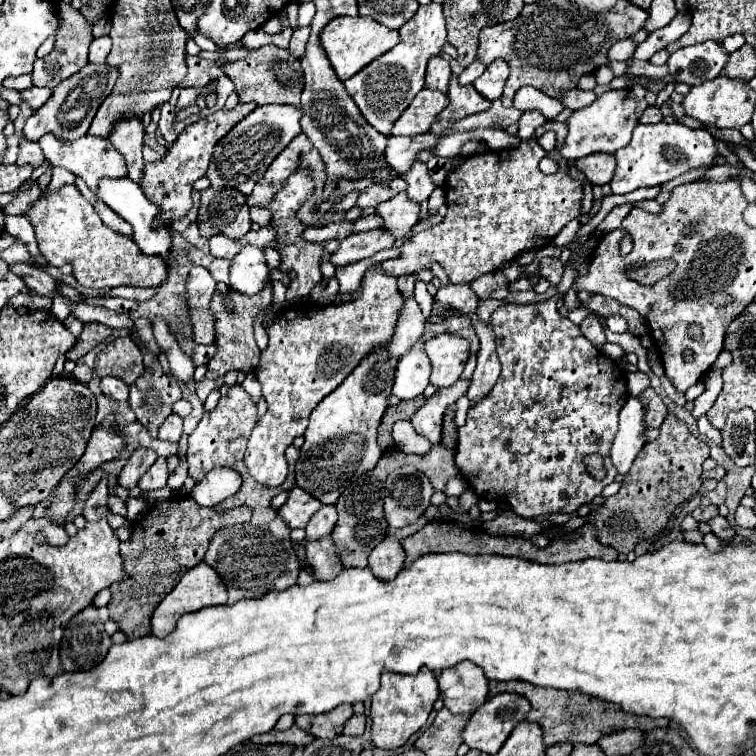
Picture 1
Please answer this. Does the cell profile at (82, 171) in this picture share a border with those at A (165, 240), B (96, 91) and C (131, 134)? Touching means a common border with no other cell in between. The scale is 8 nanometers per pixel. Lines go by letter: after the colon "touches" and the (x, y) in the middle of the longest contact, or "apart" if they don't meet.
A: touches (108, 178)
B: touches (61, 140)
C: touches (121, 154)

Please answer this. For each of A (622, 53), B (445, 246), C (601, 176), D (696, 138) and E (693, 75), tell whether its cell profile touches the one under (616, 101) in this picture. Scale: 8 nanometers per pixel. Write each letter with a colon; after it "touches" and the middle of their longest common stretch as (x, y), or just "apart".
A: apart
B: touches (563, 143)
C: touches (595, 152)
D: touches (629, 141)
E: apart

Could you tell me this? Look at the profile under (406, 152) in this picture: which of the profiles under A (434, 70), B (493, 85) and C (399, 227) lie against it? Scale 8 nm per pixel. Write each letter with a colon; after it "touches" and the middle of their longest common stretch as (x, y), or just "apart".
A: apart
B: apart
C: apart

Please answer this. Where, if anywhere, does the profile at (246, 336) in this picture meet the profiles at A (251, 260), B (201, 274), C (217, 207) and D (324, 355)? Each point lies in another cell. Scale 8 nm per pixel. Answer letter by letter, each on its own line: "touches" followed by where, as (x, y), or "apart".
A: touches (252, 294)
B: touches (214, 317)
C: apart
D: touches (258, 361)

